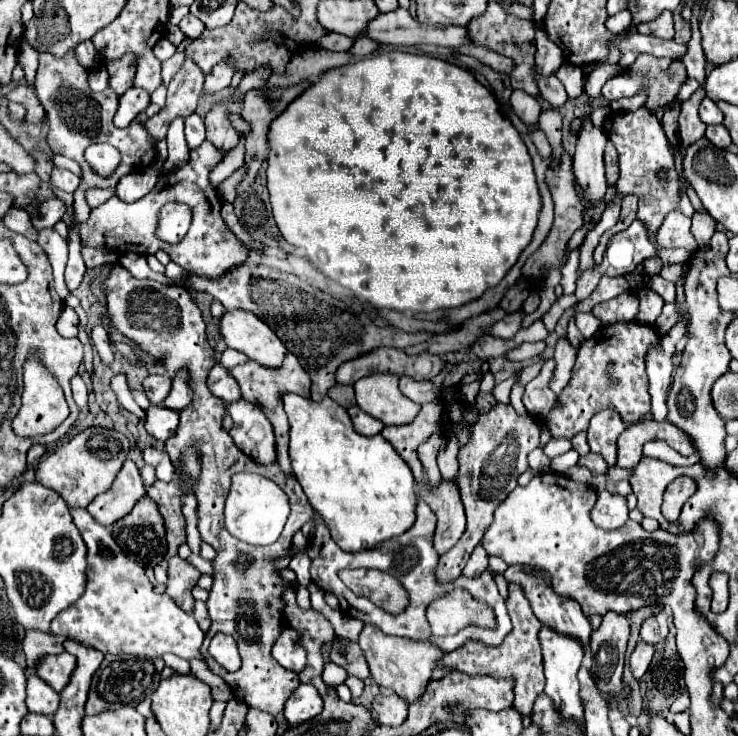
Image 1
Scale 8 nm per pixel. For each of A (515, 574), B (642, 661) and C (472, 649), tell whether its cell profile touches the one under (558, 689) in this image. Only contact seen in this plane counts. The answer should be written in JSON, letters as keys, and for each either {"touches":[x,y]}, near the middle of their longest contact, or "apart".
{"A":{"touches":[566,635]},"B":"apart","C":{"touches":[542,658]}}

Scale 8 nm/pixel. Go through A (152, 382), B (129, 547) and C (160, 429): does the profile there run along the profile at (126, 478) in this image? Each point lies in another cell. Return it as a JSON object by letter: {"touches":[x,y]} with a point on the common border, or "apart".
{"A":"apart","B":{"touches":[128,513]},"C":"apart"}

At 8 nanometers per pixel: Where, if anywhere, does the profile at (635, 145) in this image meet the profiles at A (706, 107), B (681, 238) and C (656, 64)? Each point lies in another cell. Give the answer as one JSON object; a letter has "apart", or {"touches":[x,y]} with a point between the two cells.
{"A":"apart","B":{"touches":[664,219]},"C":{"touches":[648,109]}}

